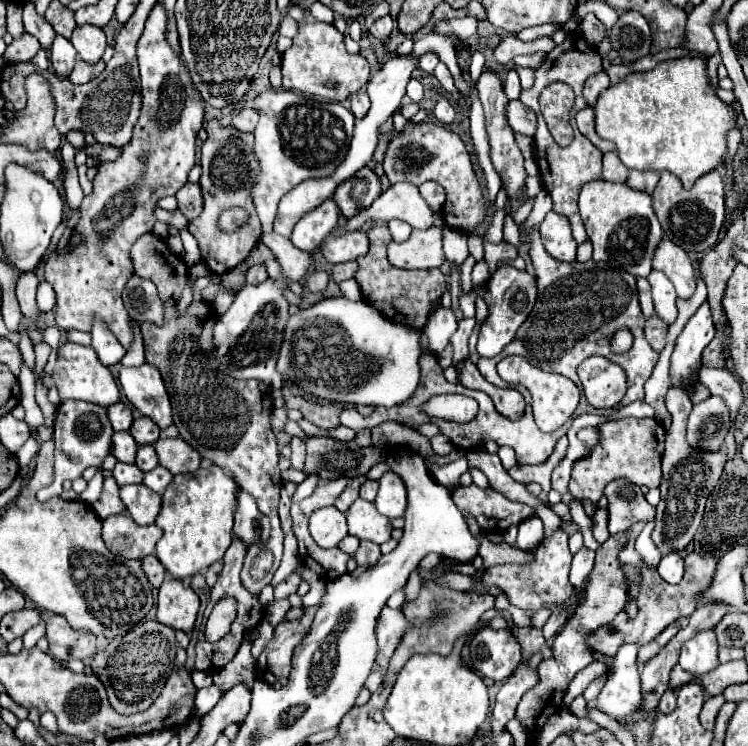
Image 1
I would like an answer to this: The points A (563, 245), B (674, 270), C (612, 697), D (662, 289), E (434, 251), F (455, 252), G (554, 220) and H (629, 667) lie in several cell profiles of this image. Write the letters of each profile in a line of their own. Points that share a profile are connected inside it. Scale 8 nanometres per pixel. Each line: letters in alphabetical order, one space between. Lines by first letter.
A G
B
C H
D
E
F

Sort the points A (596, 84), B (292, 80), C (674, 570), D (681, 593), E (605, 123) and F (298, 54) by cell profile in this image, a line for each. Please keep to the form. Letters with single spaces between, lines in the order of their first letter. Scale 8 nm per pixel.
A
B F
C
D
E

